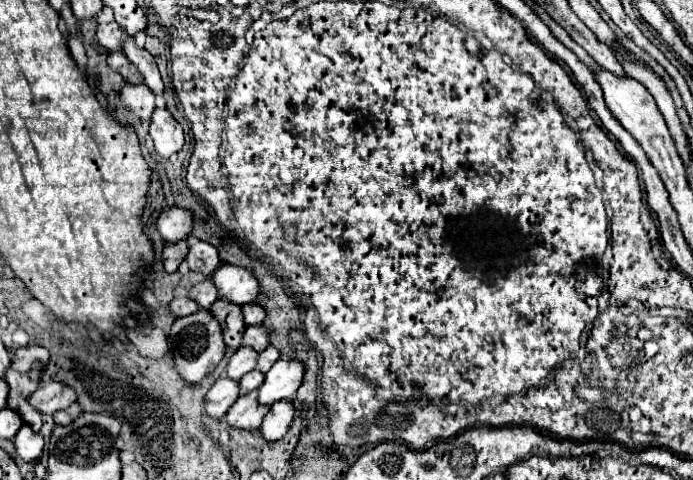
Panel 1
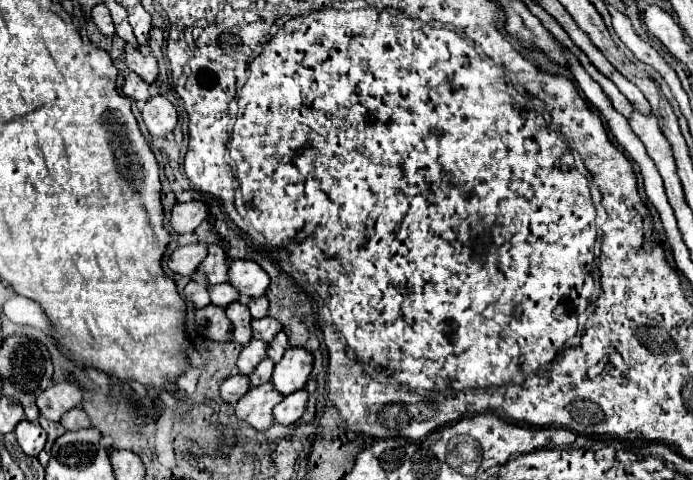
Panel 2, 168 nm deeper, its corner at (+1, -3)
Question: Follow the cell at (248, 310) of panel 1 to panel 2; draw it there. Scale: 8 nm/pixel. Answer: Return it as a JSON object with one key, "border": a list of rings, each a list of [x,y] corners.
{"border":[[[267,296],[249,298],[249,300],[247,300],[247,306],[249,306],[249,310],[251,310],[251,316],[253,316],[253,318],[263,318],[263,316],[267,316],[269,300],[267,300]]]}

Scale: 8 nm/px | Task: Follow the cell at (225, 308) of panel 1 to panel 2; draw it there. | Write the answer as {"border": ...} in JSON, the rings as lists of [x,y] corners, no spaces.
{"border":[[[231,302],[231,306],[225,308],[229,320],[233,322],[233,336],[235,336],[235,342],[239,344],[247,344],[251,340],[251,312],[247,310],[247,304],[243,302]]]}

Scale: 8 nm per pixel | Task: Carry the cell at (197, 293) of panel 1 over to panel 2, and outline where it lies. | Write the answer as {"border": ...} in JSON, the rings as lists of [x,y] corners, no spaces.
{"border":[[[215,284],[215,286],[209,286],[209,294],[211,294],[211,302],[217,304],[217,306],[227,306],[235,300],[239,300],[239,292],[231,286],[231,284]]]}

